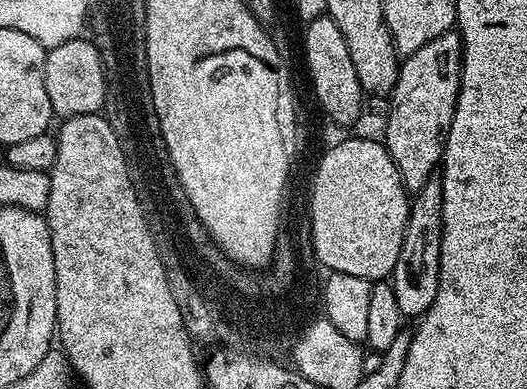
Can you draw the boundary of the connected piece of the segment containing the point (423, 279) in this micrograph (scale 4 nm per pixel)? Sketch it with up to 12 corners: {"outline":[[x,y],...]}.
{"outline":[[441,182],[409,203],[390,275],[405,319],[437,298],[443,231]]}

